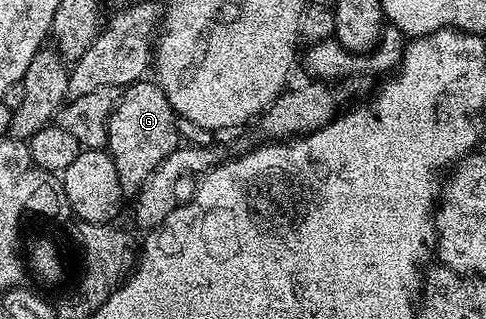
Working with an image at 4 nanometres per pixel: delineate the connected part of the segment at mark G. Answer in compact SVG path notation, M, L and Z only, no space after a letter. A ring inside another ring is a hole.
M140 80L120 93L107 124L106 151L117 168L117 180L124 195L138 194L149 176L175 150L180 149L179 122L158 81Z

